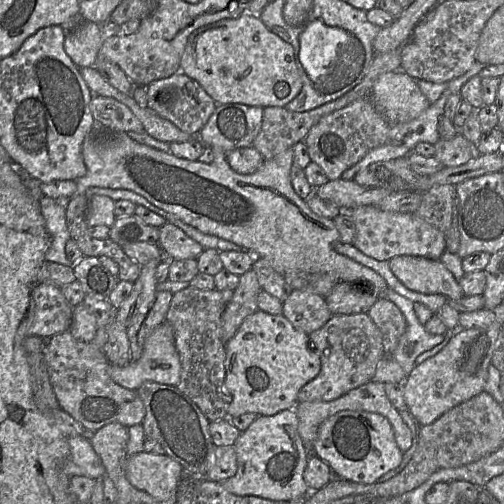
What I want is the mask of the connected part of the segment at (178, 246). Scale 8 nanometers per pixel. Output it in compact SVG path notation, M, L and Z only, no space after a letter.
M168 222L159 227L158 244L169 259L196 259L205 249L180 228Z

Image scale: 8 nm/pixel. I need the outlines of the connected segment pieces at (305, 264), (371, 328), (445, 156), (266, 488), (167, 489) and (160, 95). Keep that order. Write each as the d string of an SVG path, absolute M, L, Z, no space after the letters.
M94 127L83 142L82 156L87 166L87 173L77 180L75 195L89 195L89 189L92 187L131 190L200 232L233 242L267 260L281 275L292 270L326 273L334 275L340 282L362 286L370 289L378 297L385 297L388 290L387 282L371 268L336 252L333 244L339 241L339 231L334 221L312 212L306 202L294 191L290 177L294 158L292 148L288 148L270 160L265 160L251 174L239 174L230 167L226 153L220 149L211 149L214 159L211 163L204 163L199 160L176 157L170 152L140 144L125 132L111 133L105 130L106 128Z
M367 313L332 315L327 323L309 335L315 344L315 352L320 357L319 374L305 384L298 392L298 402L332 401L369 381L375 375L378 363L384 357L382 334Z
M460 133L449 140L439 139L434 147L434 157L443 167L461 166L480 156L477 146Z
M285 409L271 416L258 416L241 432L234 449L237 472L222 482L229 492L273 501L291 501L310 494L310 487L304 480L304 470L311 453L307 451L299 435L298 417L293 409Z
M146 451L128 456L125 472L134 488L147 493L158 503L174 498L184 475L182 466L168 455Z
M181 70L167 78L149 83L146 90L147 107L191 135L198 134L217 105L197 81L188 77Z

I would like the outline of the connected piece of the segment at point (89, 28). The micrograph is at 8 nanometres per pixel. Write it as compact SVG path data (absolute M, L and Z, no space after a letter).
M84 21L78 28L66 33L64 49L78 68L93 67L104 39L105 30L101 25Z

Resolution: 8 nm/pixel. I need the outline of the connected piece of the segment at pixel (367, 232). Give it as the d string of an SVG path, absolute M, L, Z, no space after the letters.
M376 205L358 206L349 211L356 226L353 245L376 260L389 261L395 256L421 256L439 260L446 251L446 235L415 213L393 213Z

